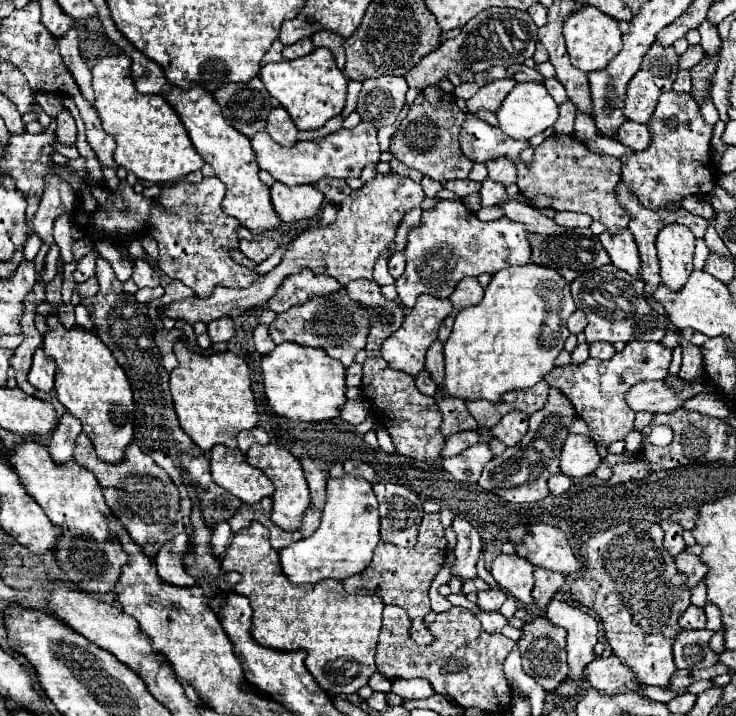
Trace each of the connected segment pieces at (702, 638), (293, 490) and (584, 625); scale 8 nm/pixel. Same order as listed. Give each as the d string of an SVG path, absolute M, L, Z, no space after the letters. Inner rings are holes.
M688 629L680 631L674 641L674 661L678 669L704 669L712 667L718 661L718 655L710 649L710 629Z
M252 445L246 453L246 459L252 467L262 469L264 475L276 487L276 491L272 495L272 501L274 501L272 521L274 521L274 525L278 525L284 531L296 531L300 527L300 515L310 505L310 491L308 491L306 477L304 477L300 461L290 451L286 451L284 447L278 447L278 445Z
M552 599L552 601L550 601L550 605L548 605L548 609L546 609L546 619L548 619L550 623L554 623L554 625L564 627L566 633L568 633L568 635L566 635L566 651L568 651L570 673L568 673L568 679L556 689L556 693L558 693L560 697L564 697L564 699L570 699L570 697L578 695L578 685L580 685L580 681L584 679L582 669L596 657L592 649L594 649L594 645L596 645L596 641L598 641L598 621L596 621L592 615L588 615L586 611L582 611L580 607L576 607L574 603L562 601L562 599Z

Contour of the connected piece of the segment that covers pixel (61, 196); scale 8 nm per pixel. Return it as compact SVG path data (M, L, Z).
M46 175L46 189L40 201L40 207L32 219L34 225L34 233L42 239L42 243L46 245L54 245L54 237L52 237L52 229L54 229L54 221L68 211L74 211L76 205L76 191L72 191L72 187L62 181L58 175Z

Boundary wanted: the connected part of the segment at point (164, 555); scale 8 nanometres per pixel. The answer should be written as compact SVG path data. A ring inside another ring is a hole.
M180 533L172 541L168 541L160 553L156 555L154 563L158 569L158 575L164 583L178 585L178 587L190 587L194 585L194 579L184 571L182 567L182 555L188 547L188 535Z

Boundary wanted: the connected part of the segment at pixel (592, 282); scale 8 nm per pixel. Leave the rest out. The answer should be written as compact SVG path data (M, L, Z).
M612 263L580 275L570 287L572 287L572 297L576 301L576 307L582 309L588 317L588 325L584 329L588 343L660 341L668 331L666 317L656 313L644 295L644 281L620 271Z

